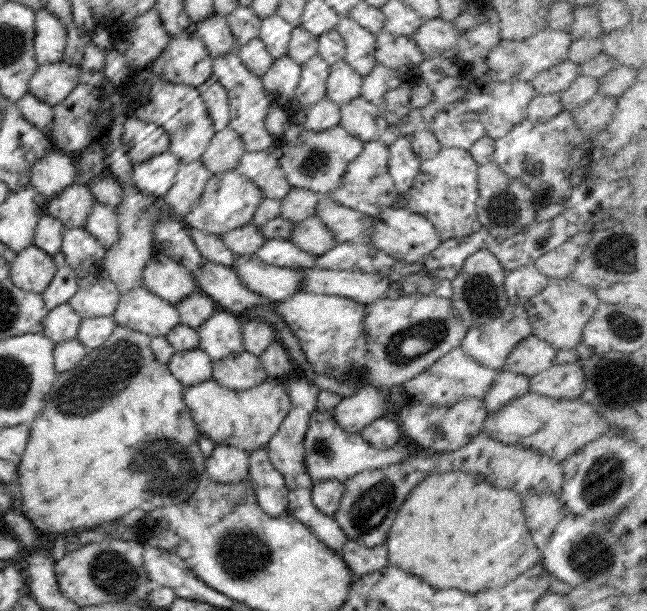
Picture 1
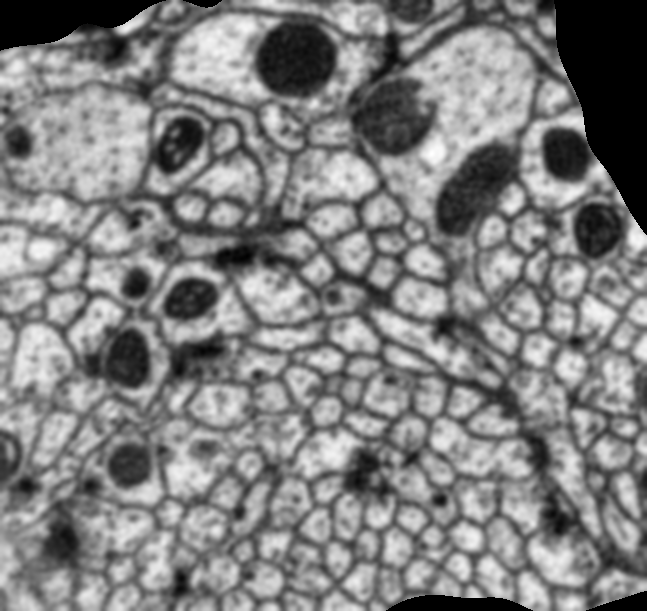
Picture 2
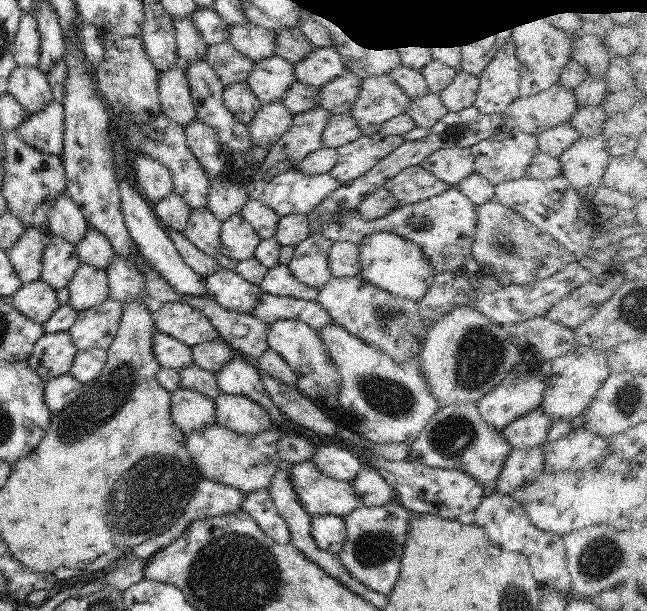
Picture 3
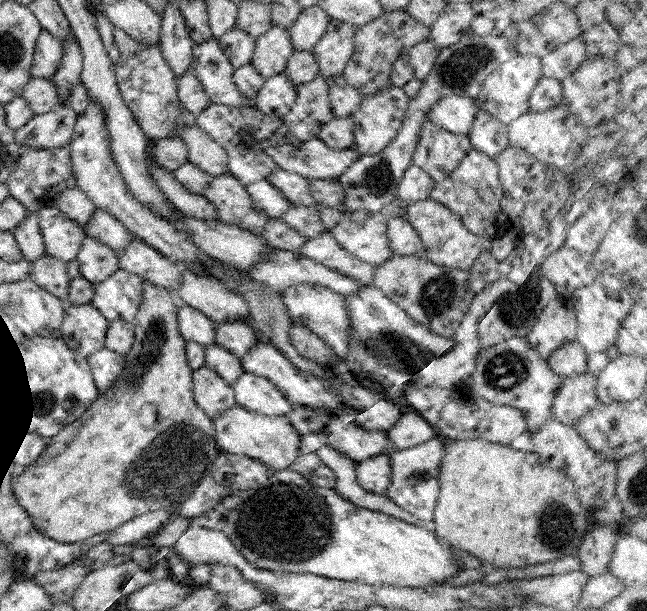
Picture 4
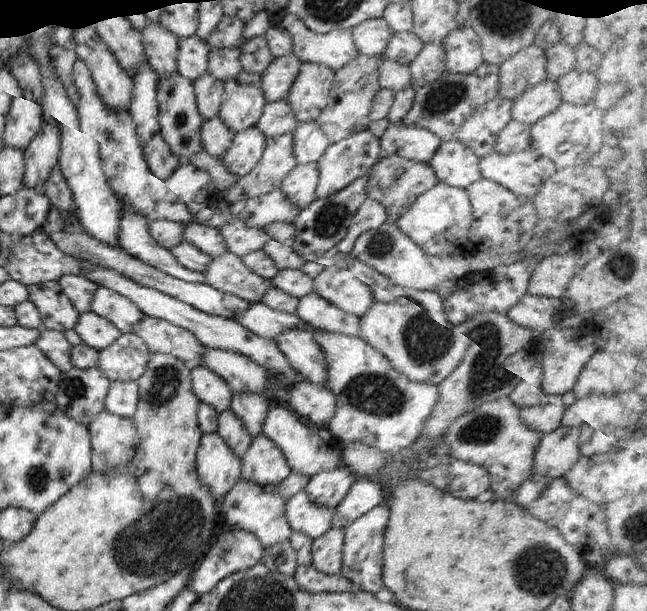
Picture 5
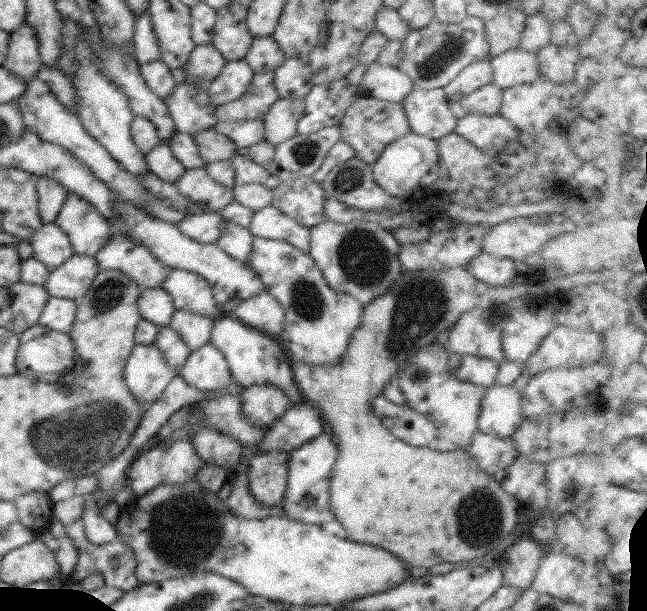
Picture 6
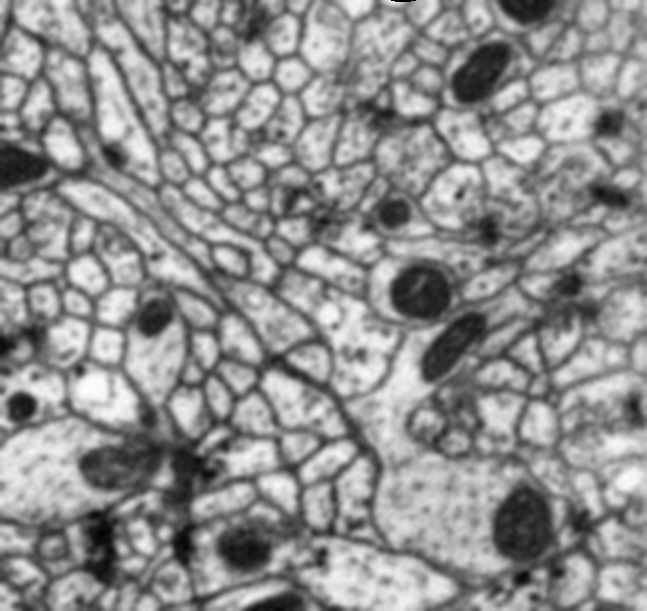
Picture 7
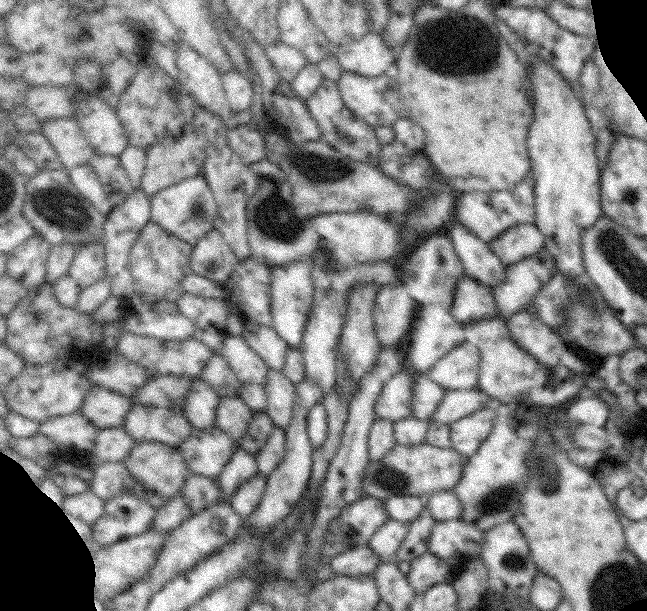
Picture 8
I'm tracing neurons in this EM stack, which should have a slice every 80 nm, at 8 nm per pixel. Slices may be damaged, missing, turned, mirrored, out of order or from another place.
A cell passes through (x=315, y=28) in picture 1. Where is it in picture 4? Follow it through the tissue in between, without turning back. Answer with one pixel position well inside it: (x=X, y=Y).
(x=312, y=26)

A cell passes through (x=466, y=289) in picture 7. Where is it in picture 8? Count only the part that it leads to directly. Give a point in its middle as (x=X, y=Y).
(x=249, y=142)

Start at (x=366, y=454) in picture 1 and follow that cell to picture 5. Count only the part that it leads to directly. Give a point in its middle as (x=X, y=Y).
(x=302, y=515)

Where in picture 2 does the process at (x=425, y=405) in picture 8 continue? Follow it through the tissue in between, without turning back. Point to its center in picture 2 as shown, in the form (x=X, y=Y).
(x=386, y=269)

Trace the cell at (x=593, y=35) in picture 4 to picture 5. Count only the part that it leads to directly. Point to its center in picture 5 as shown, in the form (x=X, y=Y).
(x=578, y=89)

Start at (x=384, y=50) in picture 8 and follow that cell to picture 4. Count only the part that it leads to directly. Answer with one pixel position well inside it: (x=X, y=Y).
(x=578, y=396)

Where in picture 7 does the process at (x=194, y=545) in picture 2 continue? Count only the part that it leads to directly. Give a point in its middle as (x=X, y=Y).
(x=408, y=103)

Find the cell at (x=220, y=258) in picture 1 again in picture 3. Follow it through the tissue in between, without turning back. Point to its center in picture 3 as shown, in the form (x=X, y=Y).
(x=200, y=263)

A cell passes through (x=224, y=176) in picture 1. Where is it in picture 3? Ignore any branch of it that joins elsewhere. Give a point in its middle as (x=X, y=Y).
(x=238, y=242)

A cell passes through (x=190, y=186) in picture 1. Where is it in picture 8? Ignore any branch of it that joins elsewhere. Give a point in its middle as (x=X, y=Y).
(x=280, y=391)

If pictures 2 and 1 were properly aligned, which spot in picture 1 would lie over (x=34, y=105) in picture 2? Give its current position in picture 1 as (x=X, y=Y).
(x=491, y=582)

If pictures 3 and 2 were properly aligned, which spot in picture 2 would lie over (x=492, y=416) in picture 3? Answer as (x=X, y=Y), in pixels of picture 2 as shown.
(x=100, y=308)

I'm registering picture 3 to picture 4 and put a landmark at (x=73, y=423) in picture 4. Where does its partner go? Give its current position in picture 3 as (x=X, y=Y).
(x=32, y=453)

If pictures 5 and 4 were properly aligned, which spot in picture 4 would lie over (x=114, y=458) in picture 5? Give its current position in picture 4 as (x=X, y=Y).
(x=119, y=393)

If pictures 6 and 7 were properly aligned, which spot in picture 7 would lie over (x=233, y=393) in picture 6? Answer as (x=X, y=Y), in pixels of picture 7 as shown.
(x=279, y=432)

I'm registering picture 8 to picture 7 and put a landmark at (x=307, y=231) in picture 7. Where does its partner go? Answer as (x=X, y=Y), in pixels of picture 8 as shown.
(x=264, y=342)

